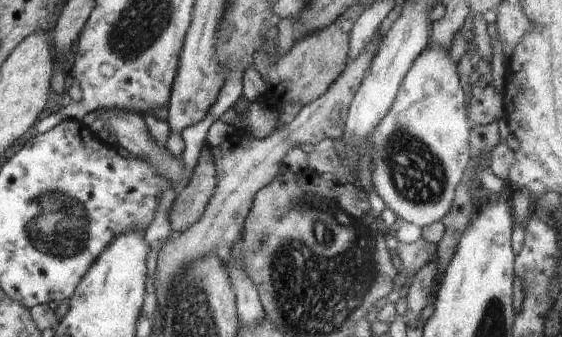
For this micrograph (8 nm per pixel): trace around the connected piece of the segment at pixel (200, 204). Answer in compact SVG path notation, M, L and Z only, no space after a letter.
M207 141L201 146L193 176L172 204L170 225L173 231L185 231L197 222L217 188L217 170L213 164L211 147Z

